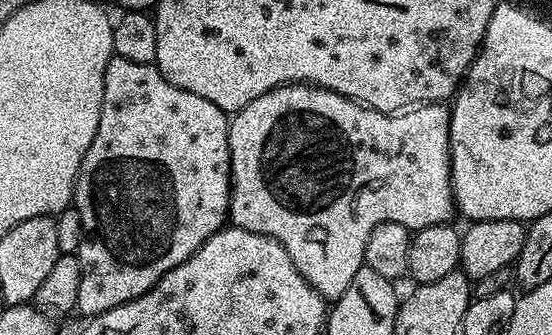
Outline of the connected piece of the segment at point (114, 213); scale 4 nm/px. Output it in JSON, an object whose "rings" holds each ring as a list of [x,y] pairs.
{"rings":[[[114,54],[107,62],[107,70],[103,74],[103,106],[99,110],[99,130],[95,130],[95,138],[91,138],[91,146],[87,146],[87,154],[79,166],[77,181],[73,187],[72,207],[79,210],[79,218],[83,218],[85,236],[75,253],[81,267],[79,282],[79,298],[76,311],[82,312],[85,318],[92,318],[111,310],[115,306],[123,306],[123,302],[131,302],[147,290],[151,290],[175,266],[187,262],[211,234],[221,231],[229,220],[229,190],[231,187],[231,146],[229,145],[230,113],[224,112],[215,102],[207,102],[207,98],[199,98],[199,94],[191,94],[191,90],[179,90],[179,86],[171,86],[167,78],[157,69],[156,63],[140,64],[127,62],[127,58]]]}

